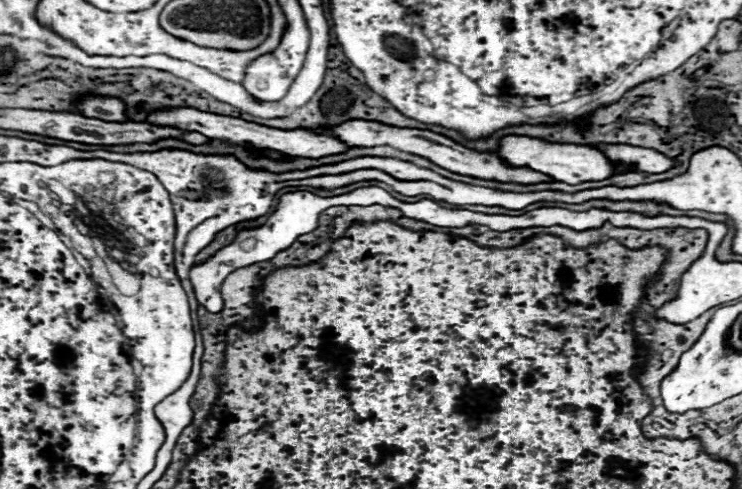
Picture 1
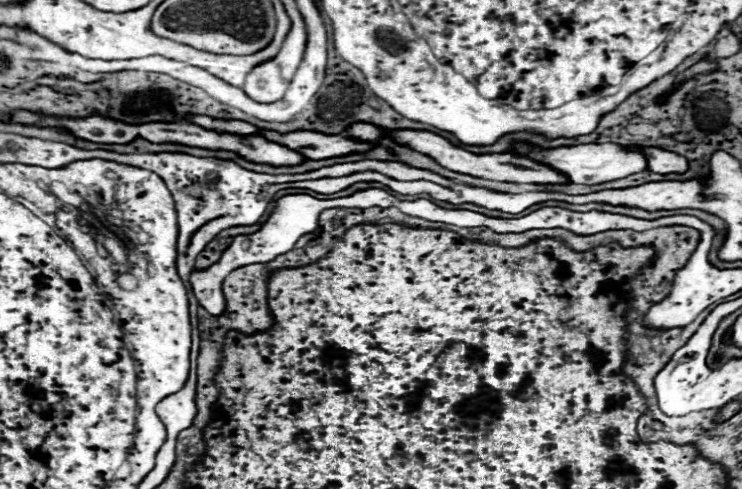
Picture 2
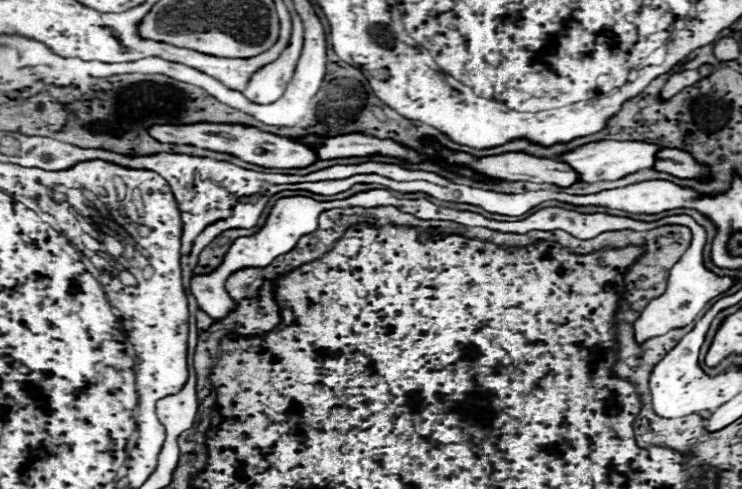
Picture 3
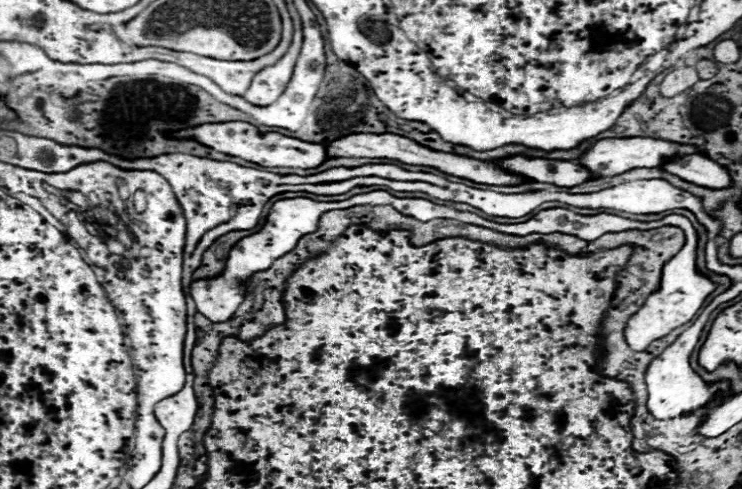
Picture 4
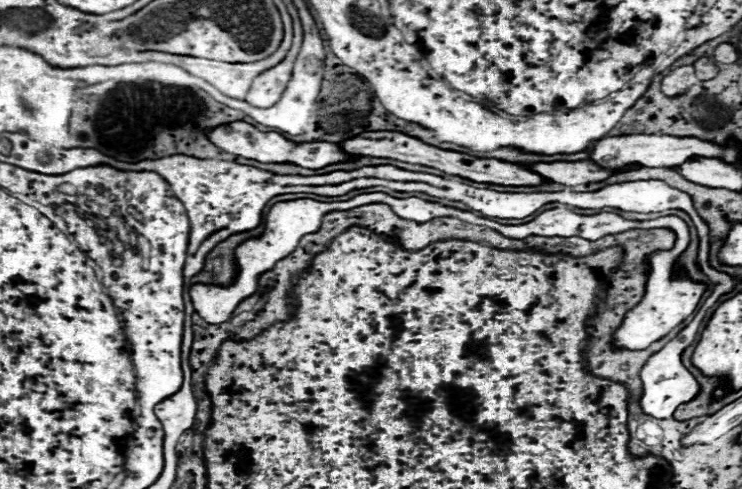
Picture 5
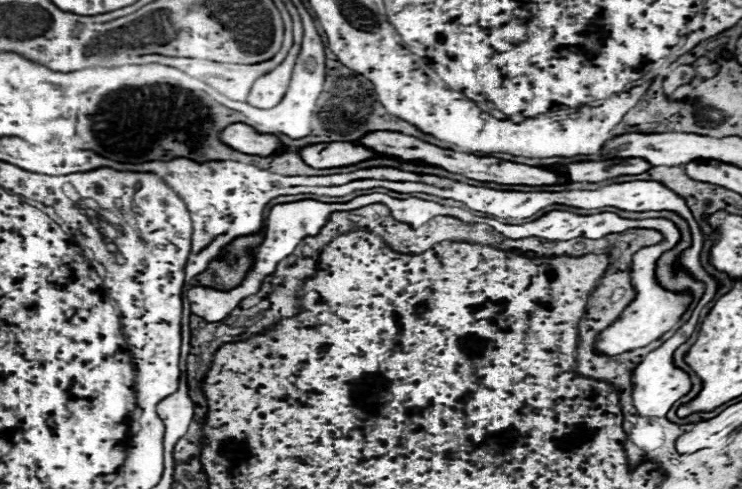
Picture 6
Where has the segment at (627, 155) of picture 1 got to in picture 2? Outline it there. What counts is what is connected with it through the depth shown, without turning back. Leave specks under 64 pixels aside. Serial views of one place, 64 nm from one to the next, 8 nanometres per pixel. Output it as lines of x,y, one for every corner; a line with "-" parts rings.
644,148
648,156
648,170
656,174
684,174
688,170
688,160
676,152
666,152
658,148

